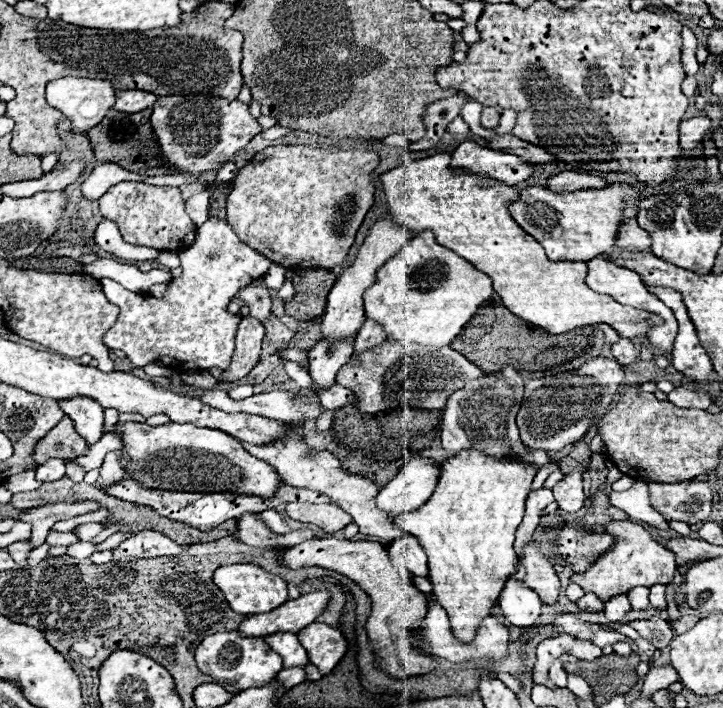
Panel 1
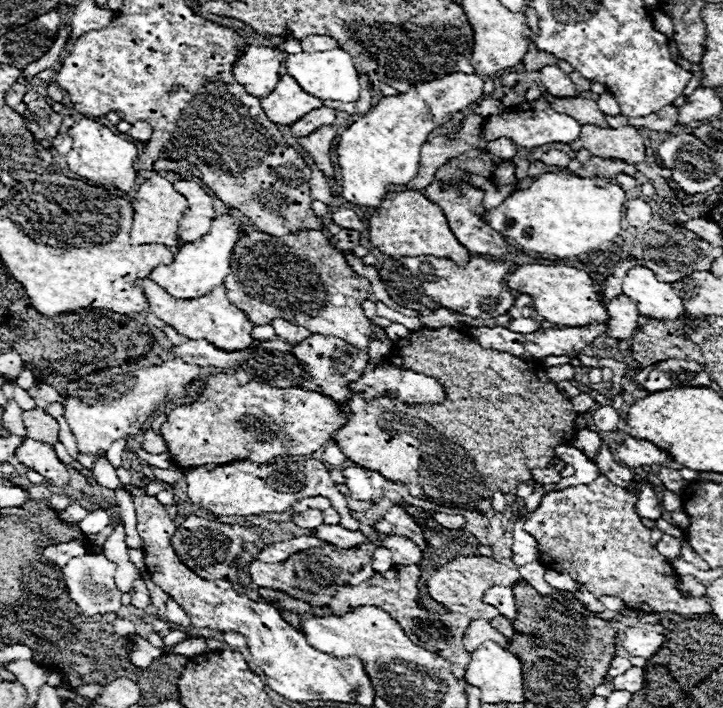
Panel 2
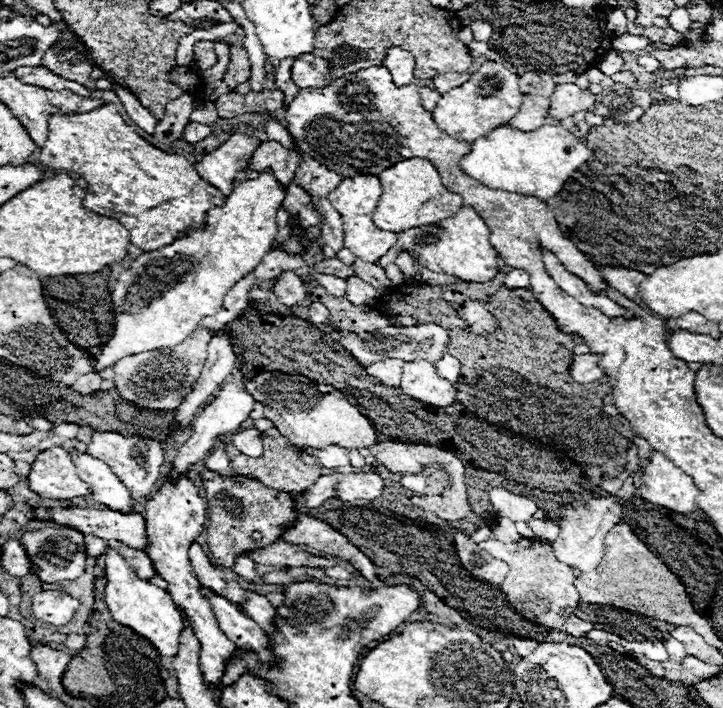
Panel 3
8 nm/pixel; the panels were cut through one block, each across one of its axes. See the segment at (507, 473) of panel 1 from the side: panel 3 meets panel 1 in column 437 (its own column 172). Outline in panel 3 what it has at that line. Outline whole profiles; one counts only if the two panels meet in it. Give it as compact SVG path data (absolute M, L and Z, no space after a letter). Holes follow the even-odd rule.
M182 476L176 486L164 482L156 494L146 502L146 532L148 532L148 548L146 554L150 556L158 576L162 576L170 586L166 592L170 592L174 604L180 612L192 622L194 634L200 640L200 668L206 676L206 682L220 684L224 664L234 656L236 644L226 638L226 634L218 628L216 616L208 604L208 600L200 594L200 584L196 574L192 572L190 560L188 560L188 548L190 544L200 536L206 522L206 500L198 496L198 488L190 482L188 476Z

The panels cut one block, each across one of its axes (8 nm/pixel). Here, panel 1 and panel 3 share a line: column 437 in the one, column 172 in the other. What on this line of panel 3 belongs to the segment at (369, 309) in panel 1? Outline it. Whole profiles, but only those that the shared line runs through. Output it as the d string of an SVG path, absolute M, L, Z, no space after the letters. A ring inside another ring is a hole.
M270 168L256 180L236 184L224 206L204 218L204 228L178 236L172 244L140 254L112 288L114 334L94 360L94 372L114 366L120 358L182 344L202 318L222 308L226 292L252 272L272 250L276 238L276 214L286 198L286 184L280 184Z

